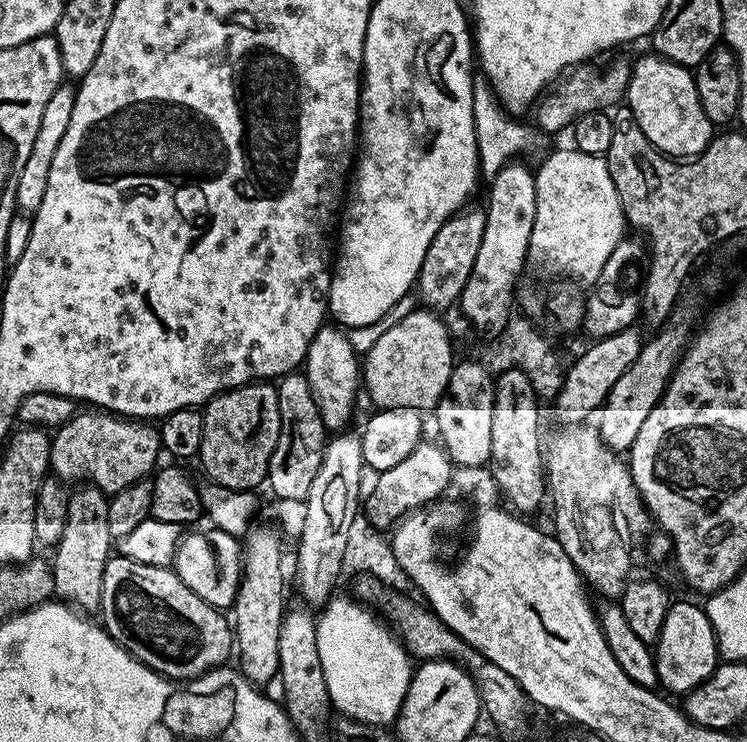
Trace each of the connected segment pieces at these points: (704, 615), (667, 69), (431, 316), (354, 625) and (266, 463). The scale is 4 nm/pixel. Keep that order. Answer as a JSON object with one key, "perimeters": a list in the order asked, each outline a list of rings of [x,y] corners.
{"perimeters":[[[[673,603],[666,614],[666,622],[654,645],[656,673],[661,689],[669,688],[672,692],[687,694],[692,692],[702,681],[710,678],[718,663],[716,635],[708,613],[696,604]]],[[[647,54],[640,61],[632,64],[632,77],[628,83],[626,107],[632,111],[638,126],[642,126],[642,134],[657,152],[673,158],[691,158],[706,150],[714,135],[714,125],[706,118],[706,110],[702,110],[702,102],[698,102],[695,75],[680,64],[670,62],[665,56]]],[[[419,311],[402,317],[397,324],[389,323],[382,338],[363,357],[362,384],[377,409],[415,408],[427,413],[427,408],[435,409],[450,382],[454,359],[448,328],[435,311]]],[[[333,595],[328,603],[323,605],[324,617],[321,615],[316,621],[318,658],[322,658],[322,674],[326,674],[328,697],[332,700],[333,709],[340,716],[360,720],[363,724],[395,725],[412,682],[414,660],[401,644],[397,633],[379,616],[380,621],[371,607],[365,606],[356,598],[347,600],[340,595]]],[[[255,381],[229,392],[222,392],[203,405],[204,425],[202,426],[202,446],[198,461],[204,467],[206,477],[211,483],[220,484],[230,492],[247,492],[256,490],[268,478],[271,455],[274,454],[279,440],[279,396],[277,387],[270,382]]]]}

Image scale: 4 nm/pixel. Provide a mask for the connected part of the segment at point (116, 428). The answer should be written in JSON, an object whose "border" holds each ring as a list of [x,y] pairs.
{"border":[[[104,410],[77,411],[73,419],[55,429],[51,437],[49,450],[51,471],[65,482],[80,480],[76,482],[87,482],[89,485],[101,488],[105,494],[118,493],[136,480],[145,479],[157,467],[156,459],[162,456],[160,433],[153,425],[151,428],[148,424],[151,423],[137,422],[132,418],[121,418],[119,415],[109,414]]]}

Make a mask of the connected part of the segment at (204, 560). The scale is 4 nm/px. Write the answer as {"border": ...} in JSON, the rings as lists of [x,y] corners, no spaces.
{"border":[[[213,527],[210,532],[192,532],[181,535],[180,543],[176,546],[174,571],[182,582],[202,602],[221,610],[233,607],[239,592],[242,571],[242,544],[237,537]]]}

